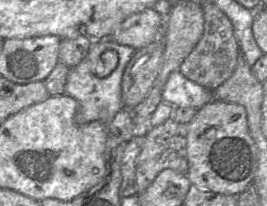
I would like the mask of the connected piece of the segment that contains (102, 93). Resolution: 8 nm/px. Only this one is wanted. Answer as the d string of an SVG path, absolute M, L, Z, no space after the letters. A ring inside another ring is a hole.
M110 38L91 40L91 45L85 58L77 66L70 68L65 85L65 94L73 97L78 102L78 111L75 116L78 124L100 121L108 126L117 112L124 108L121 82L124 70L135 51L134 48L118 44ZM106 50L114 50L117 52L118 64L108 76L99 78L95 75L95 67L101 54Z

